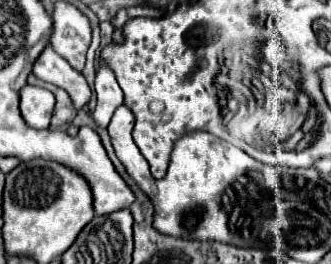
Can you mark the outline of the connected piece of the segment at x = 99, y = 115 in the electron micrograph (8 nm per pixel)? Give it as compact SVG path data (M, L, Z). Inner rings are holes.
M100 67L96 73L96 83L94 83L96 95L98 95L98 103L90 113L90 117L102 127L106 129L110 123L110 117L116 109L118 103L123 103L123 92L120 85L116 83L114 73L108 67Z

